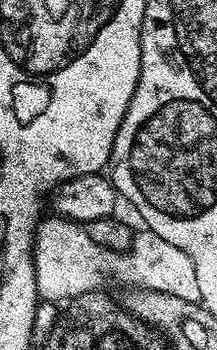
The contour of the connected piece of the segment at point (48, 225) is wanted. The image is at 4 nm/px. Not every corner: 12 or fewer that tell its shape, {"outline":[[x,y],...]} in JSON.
{"outline":[[57,213],[34,231],[39,300],[106,279],[201,304],[192,257],[142,229],[96,245]]}

